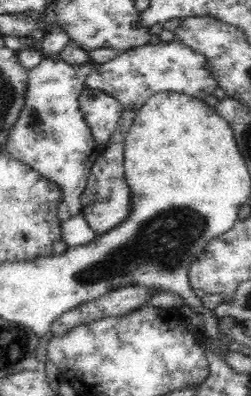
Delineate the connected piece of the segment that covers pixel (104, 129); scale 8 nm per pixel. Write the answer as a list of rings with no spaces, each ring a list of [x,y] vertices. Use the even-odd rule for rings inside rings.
[[[84,88],[79,96],[79,105],[95,143],[105,145],[115,133],[124,112],[121,104],[113,96]]]

